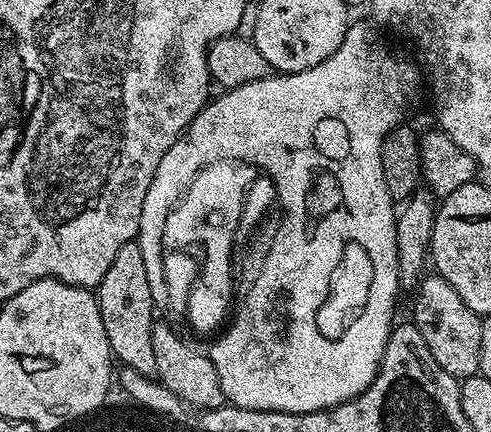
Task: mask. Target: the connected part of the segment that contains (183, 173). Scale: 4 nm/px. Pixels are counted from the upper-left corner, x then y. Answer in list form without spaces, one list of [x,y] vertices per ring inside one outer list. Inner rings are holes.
[[[356,25],[349,26],[348,32],[346,33],[346,37],[342,41],[342,45],[337,51],[331,55],[330,57],[326,57],[320,62],[318,65],[314,65],[310,69],[306,69],[305,71],[294,71],[291,73],[280,73],[275,77],[269,77],[267,79],[259,79],[254,83],[247,83],[242,87],[234,87],[228,90],[225,90],[224,95],[220,95],[213,98],[209,103],[202,108],[202,110],[198,113],[198,117],[194,117],[194,121],[192,124],[188,126],[188,128],[182,132],[182,134],[178,137],[178,141],[174,141],[174,145],[170,145],[170,150],[166,152],[166,157],[162,157],[161,163],[158,165],[158,173],[154,173],[154,181],[150,181],[150,189],[146,189],[146,201],[142,201],[142,217],[140,218],[140,234],[138,236],[138,242],[140,244],[140,248],[142,249],[142,261],[146,265],[146,277],[150,280],[150,293],[152,294],[153,304],[160,305],[160,303],[167,304],[168,300],[168,291],[166,285],[166,277],[163,275],[163,267],[164,267],[164,257],[166,254],[166,248],[164,246],[164,230],[166,229],[166,217],[169,215],[171,211],[176,208],[177,203],[180,202],[181,199],[184,198],[184,192],[187,191],[188,187],[192,182],[196,179],[196,175],[199,174],[200,171],[206,169],[212,163],[222,163],[225,161],[239,161],[241,163],[248,164],[249,167],[253,169],[259,169],[263,172],[265,176],[268,176],[272,179],[273,185],[276,187],[276,198],[278,200],[278,206],[282,209],[288,210],[288,224],[286,224],[283,229],[280,230],[280,239],[276,239],[276,247],[272,247],[272,255],[268,255],[268,263],[264,263],[263,269],[258,269],[258,273],[254,276],[253,279],[247,280],[243,285],[244,288],[239,288],[238,294],[234,299],[234,314],[231,316],[230,322],[215,336],[216,340],[213,341],[209,347],[206,347],[206,354],[210,357],[210,361],[214,361],[214,369],[218,369],[218,381],[222,385],[222,389],[224,390],[224,398],[227,400],[229,404],[233,407],[245,407],[246,409],[266,409],[267,411],[281,411],[282,413],[310,413],[311,411],[326,411],[330,407],[337,407],[340,403],[347,402],[348,399],[355,399],[356,396],[360,395],[366,388],[369,387],[370,384],[374,381],[374,377],[380,371],[380,362],[384,357],[384,350],[386,349],[386,345],[388,344],[388,338],[392,333],[392,329],[394,326],[394,320],[397,318],[396,315],[396,294],[402,291],[400,286],[400,257],[398,255],[398,237],[396,236],[396,216],[398,214],[397,208],[394,206],[394,200],[390,197],[390,193],[386,189],[386,181],[384,180],[384,174],[382,173],[382,145],[384,144],[385,137],[388,136],[393,129],[398,126],[401,126],[402,119],[400,119],[400,107],[404,107],[408,103],[408,95],[412,95],[416,91],[416,86],[421,86],[422,83],[422,75],[418,70],[417,64],[413,62],[411,58],[403,59],[400,55],[395,55],[392,51],[387,51],[384,47],[379,47],[376,43],[371,43],[372,35],[367,31],[364,27],[356,27]],[[346,241],[354,241],[357,247],[361,247],[362,249],[367,249],[370,252],[370,257],[366,260],[367,266],[372,267],[372,276],[367,280],[370,285],[370,301],[366,301],[359,308],[358,314],[360,316],[357,317],[356,320],[353,321],[352,324],[349,325],[348,328],[345,329],[344,332],[341,333],[337,339],[327,339],[326,336],[323,335],[322,332],[316,328],[316,314],[321,310],[322,312],[325,310],[326,304],[330,298],[330,292],[334,286],[334,280],[332,278],[335,275],[338,275],[340,271],[340,251],[344,247],[344,242]]]

